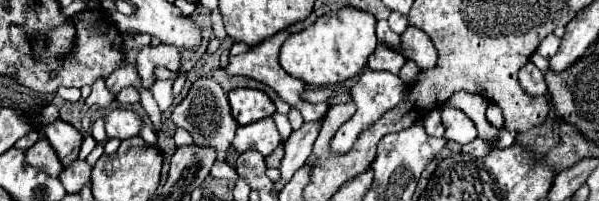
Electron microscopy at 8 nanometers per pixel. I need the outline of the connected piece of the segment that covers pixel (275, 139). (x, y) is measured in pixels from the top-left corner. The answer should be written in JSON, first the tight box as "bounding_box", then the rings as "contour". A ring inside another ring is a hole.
{"bounding_box":[233,117,281,155],"contour":[[[265,117],[261,121],[251,123],[251,125],[237,127],[237,135],[233,139],[233,147],[239,153],[255,149],[261,155],[269,155],[279,143],[281,143],[281,137],[277,133],[273,117]]]}

